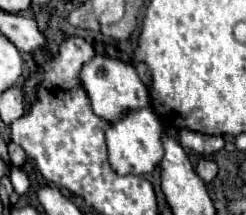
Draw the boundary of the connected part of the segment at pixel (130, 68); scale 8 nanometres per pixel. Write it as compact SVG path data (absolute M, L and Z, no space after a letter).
M96 55L90 63L86 63L82 67L80 79L82 79L82 85L84 85L86 93L88 93L88 97L90 97L90 103L92 103L94 113L98 117L106 119L108 123L120 119L120 115L124 111L142 109L142 107L148 107L150 105L148 89L140 81L140 77L136 73L136 67L132 63L126 63L126 61L120 61L120 59L114 59L114 57Z

